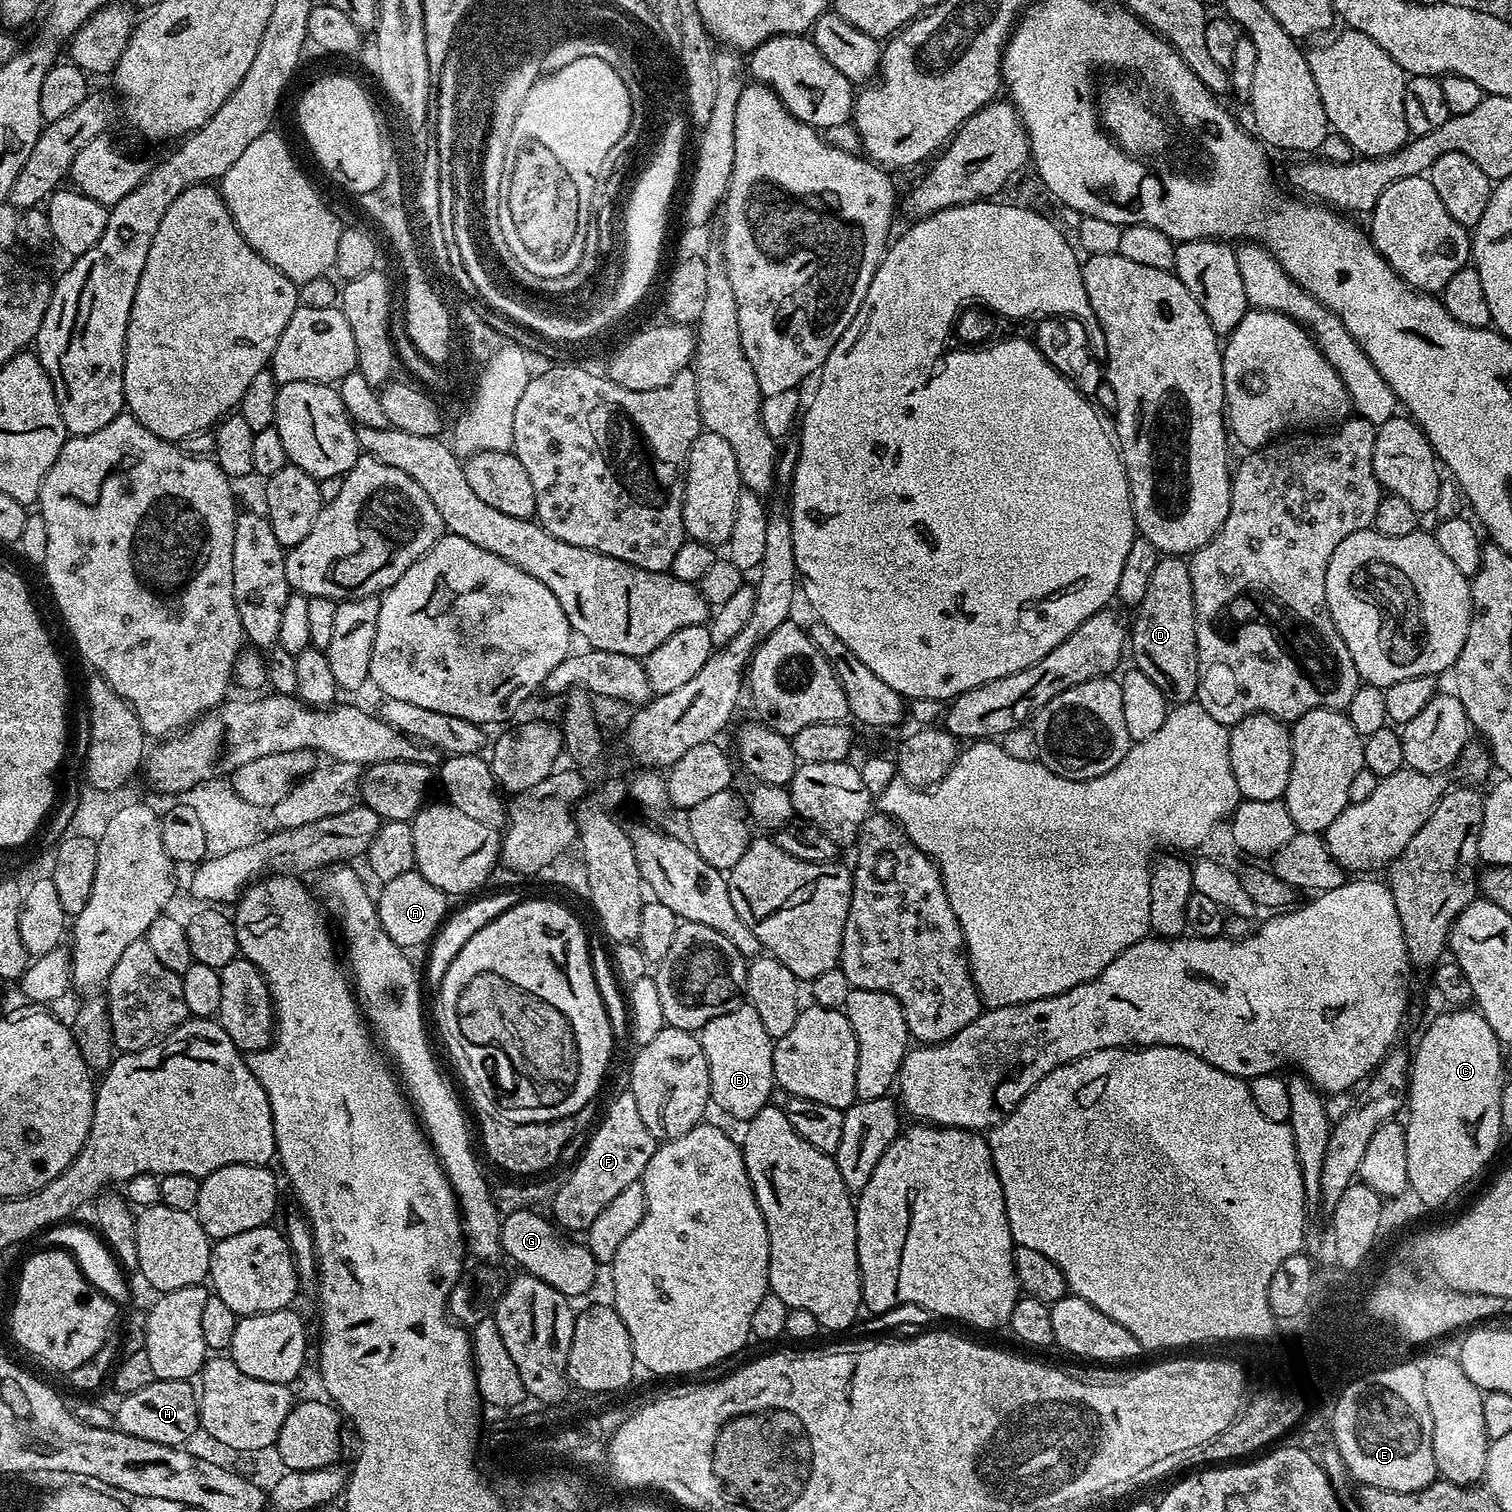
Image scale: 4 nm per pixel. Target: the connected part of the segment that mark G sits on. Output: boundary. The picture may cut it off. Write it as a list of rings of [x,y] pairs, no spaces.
[[[533,1209],[512,1211],[501,1219],[500,1225],[500,1247],[520,1266],[527,1275],[538,1277],[540,1281],[546,1282],[550,1287],[558,1290],[563,1296],[575,1298],[586,1293],[596,1280],[598,1265],[596,1259],[590,1254],[587,1245],[583,1243],[566,1242],[564,1235],[550,1220],[549,1222],[538,1215]]]

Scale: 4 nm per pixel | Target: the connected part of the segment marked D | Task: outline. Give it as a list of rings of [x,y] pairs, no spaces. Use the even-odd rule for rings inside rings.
[[[1161,555],[1158,566],[1154,566],[1154,574],[1150,574],[1150,582],[1146,586],[1146,598],[1142,598],[1137,612],[1140,613],[1137,614],[1136,621],[1131,621],[1130,624],[1130,652],[1136,655],[1135,667],[1148,675],[1154,686],[1158,686],[1165,698],[1173,705],[1195,701],[1198,686],[1198,646],[1194,590],[1190,582],[1187,559]]]

